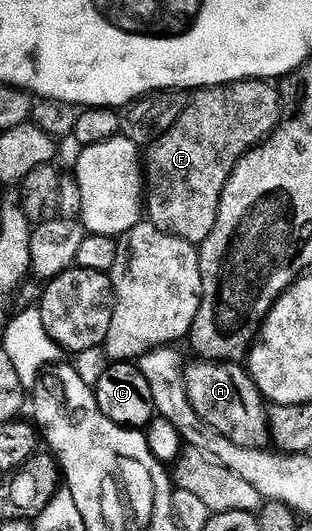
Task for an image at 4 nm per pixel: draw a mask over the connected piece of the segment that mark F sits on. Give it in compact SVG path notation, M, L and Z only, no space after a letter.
M242 79L238 83L224 83L220 87L202 89L206 95L218 95L218 103L198 103L194 111L198 111L198 115L206 115L206 111L210 111L210 115L218 115L218 127L222 127L222 119L226 119L226 131L230 131L230 135L226 135L226 139L163 139L158 135L153 140L150 152L144 155L144 211L149 222L177 239L195 245L201 245L208 233L212 233L222 190L238 160L251 147L257 147L262 140L269 139L284 115L279 88L261 79Z

